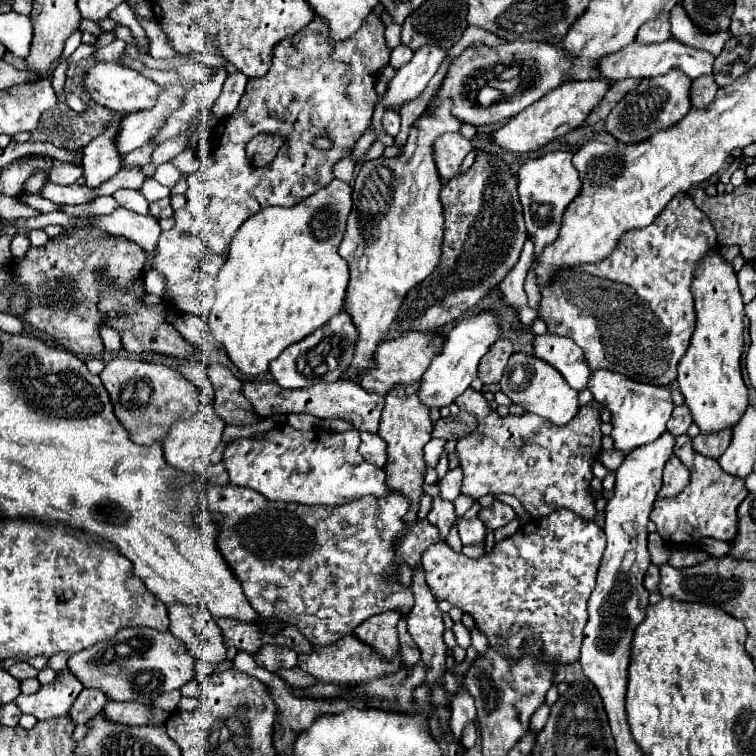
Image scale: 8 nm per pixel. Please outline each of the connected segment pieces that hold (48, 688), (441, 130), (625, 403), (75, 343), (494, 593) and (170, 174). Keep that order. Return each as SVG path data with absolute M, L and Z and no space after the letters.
M58 672L52 684L40 686L40 690L34 694L20 694L14 704L22 710L22 714L32 714L38 720L48 720L68 714L82 688L84 686L70 672Z
M446 98L440 100L436 110L426 110L410 126L408 140L398 156L370 160L356 174L352 214L338 252L350 266L344 308L352 314L360 338L354 360L342 378L354 380L362 370L370 368L374 350L388 334L402 300L438 266L444 238L444 206L440 202L442 178L434 162L434 140L446 132L460 132L462 120L454 118L452 104L454 100Z
M592 370L588 390L592 392L596 402L604 402L612 412L612 438L618 450L628 454L638 446L654 442L666 432L666 422L670 420L670 414L674 410L672 386L648 386L610 370Z
M70 228L68 236L54 238L44 248L30 248L26 258L12 262L16 280L28 286L30 296L30 308L20 320L50 334L64 348L82 356L98 356L104 352L98 336L104 320L96 308L102 282L94 272L106 268L120 288L144 274L144 252L138 244L126 238L100 240L102 236L106 234L96 228Z
M560 508L546 518L526 522L514 536L496 542L492 552L478 560L472 560L462 552L454 552L446 542L438 542L422 554L422 568L434 598L448 600L468 612L476 626L488 636L488 642L504 656L520 658L522 650L526 650L546 662L570 664L580 656L584 638L582 630L588 620L586 604L596 586L596 574L604 548L606 534L596 522L586 522L574 512Z
M164 162L164 164L160 164L160 166L156 168L154 180L158 180L160 184L172 188L172 186L182 178L182 176L184 176L184 174L182 174L182 172L172 164L172 162Z

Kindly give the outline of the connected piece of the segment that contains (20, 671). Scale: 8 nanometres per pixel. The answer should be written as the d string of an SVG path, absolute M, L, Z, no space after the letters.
M22 660L22 662L16 662L14 666L10 666L10 670L8 670L16 680L24 680L24 678L36 678L36 674L38 674L38 670L36 668L32 668L26 660Z

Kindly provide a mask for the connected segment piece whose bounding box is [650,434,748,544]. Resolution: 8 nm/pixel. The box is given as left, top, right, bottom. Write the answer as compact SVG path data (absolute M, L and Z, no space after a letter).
M688 434L676 438L674 454L690 468L692 480L686 490L682 490L682 494L678 494L676 498L658 498L654 502L650 520L656 524L658 534L662 536L662 540L672 540L678 544L692 544L702 536L712 536L730 542L736 536L736 508L748 494L744 482L726 474L718 466L718 460L706 458L692 450L692 438Z

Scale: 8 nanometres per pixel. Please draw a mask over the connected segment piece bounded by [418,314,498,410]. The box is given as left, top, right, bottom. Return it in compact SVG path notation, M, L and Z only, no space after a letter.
M476 314L468 320L458 322L444 338L442 350L432 358L428 370L422 374L418 398L428 408L444 408L450 406L470 384L478 378L480 358L488 352L488 348L498 340L498 318L494 314Z

